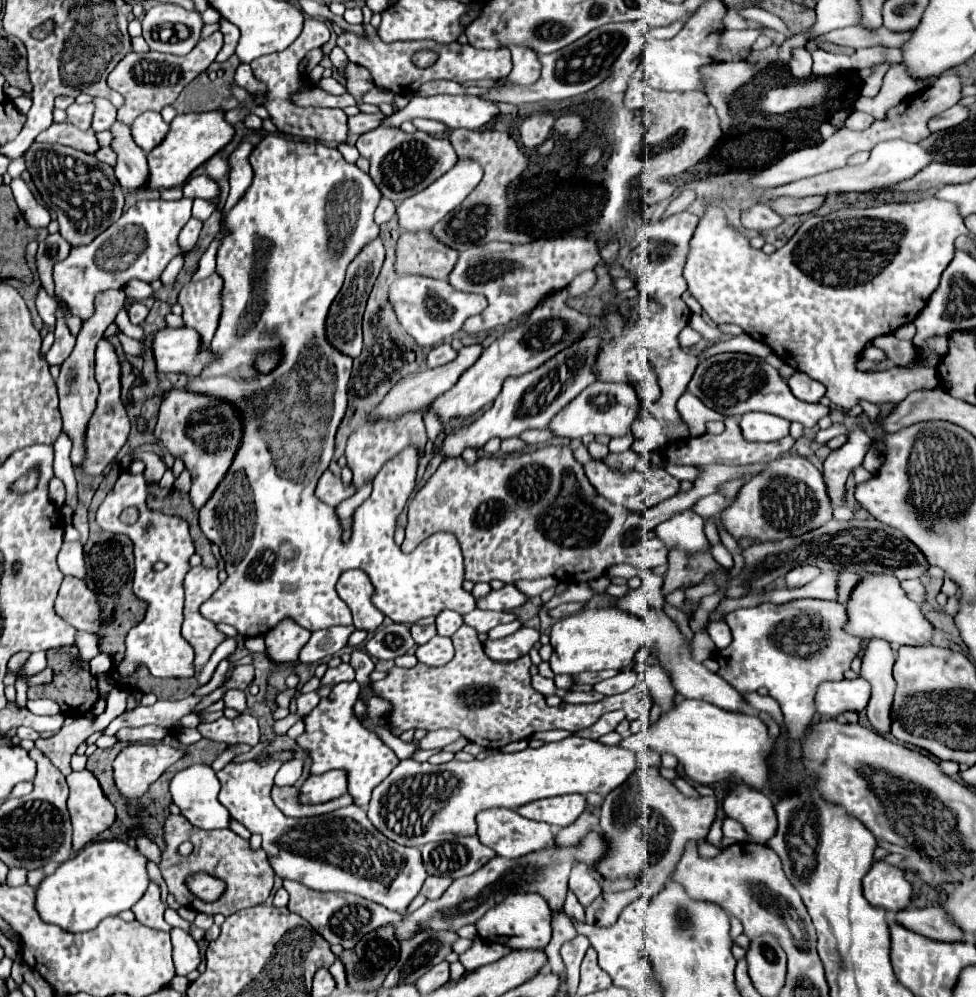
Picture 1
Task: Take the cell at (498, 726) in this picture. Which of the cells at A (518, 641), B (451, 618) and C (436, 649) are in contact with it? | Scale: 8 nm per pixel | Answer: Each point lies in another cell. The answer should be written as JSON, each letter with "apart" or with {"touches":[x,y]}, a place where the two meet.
{"A":{"touches":[488,655]},"B":{"touches":[456,630]},"C":{"touches":[444,663]}}

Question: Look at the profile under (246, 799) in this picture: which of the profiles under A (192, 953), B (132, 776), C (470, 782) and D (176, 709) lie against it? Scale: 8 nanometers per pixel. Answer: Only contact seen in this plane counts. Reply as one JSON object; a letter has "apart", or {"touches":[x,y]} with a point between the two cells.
{"A":"apart","B":"apart","C":{"touches":[385,835]},"D":"apart"}

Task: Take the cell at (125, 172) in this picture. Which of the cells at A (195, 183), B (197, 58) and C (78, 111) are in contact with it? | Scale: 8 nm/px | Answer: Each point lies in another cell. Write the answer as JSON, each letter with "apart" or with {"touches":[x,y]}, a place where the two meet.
{"A":"apart","B":{"touches":[123,123]},"C":"apart"}

